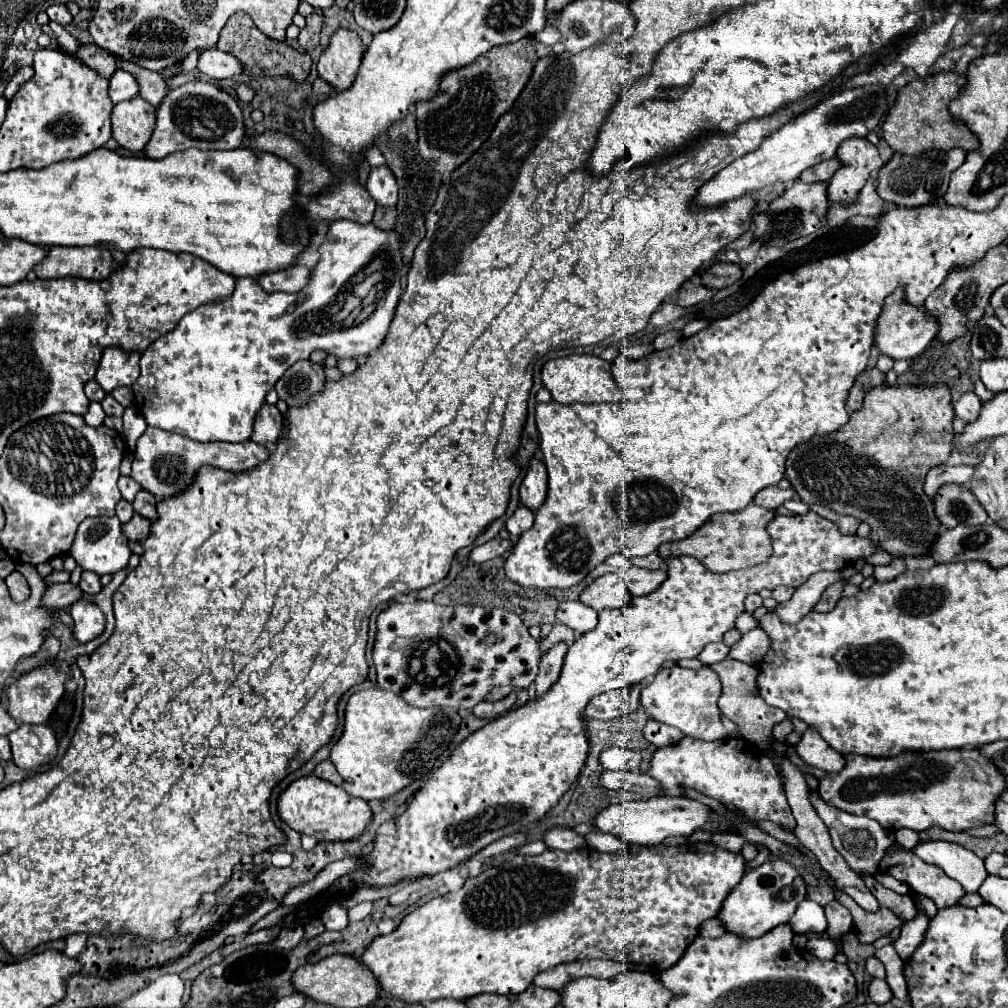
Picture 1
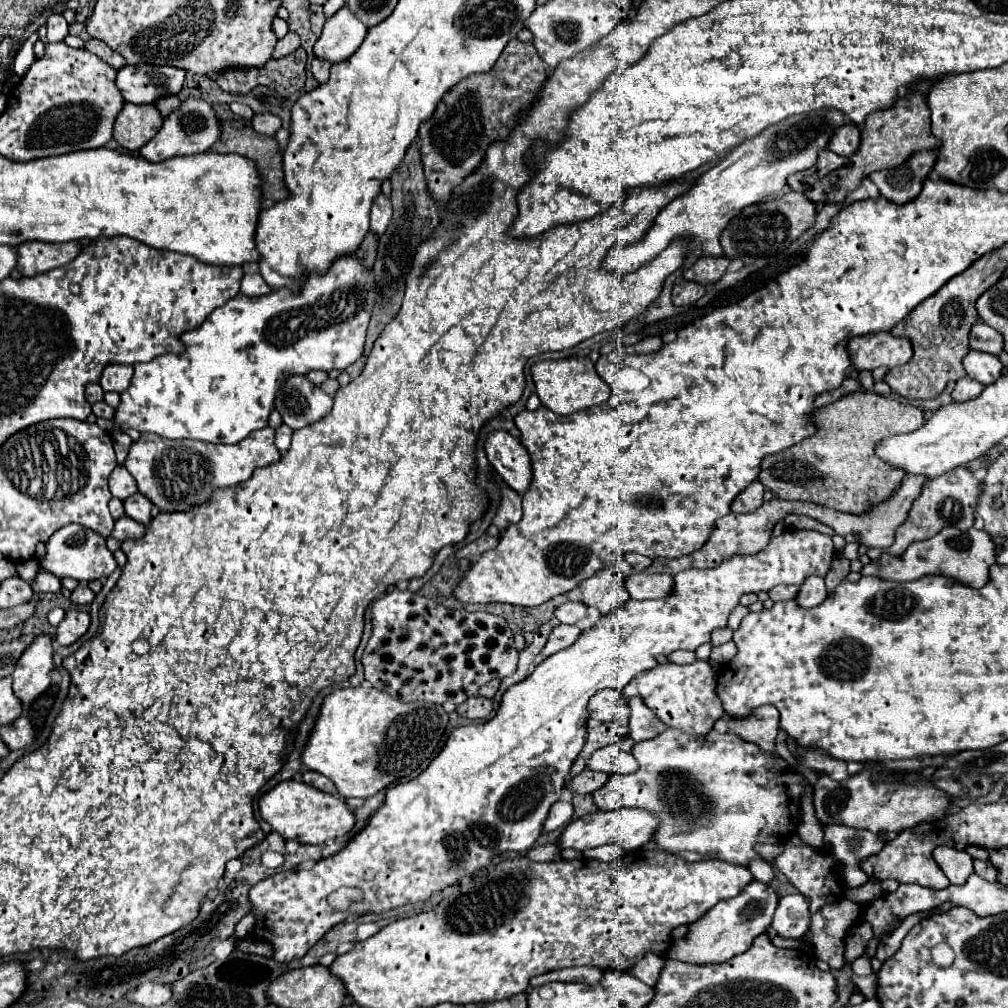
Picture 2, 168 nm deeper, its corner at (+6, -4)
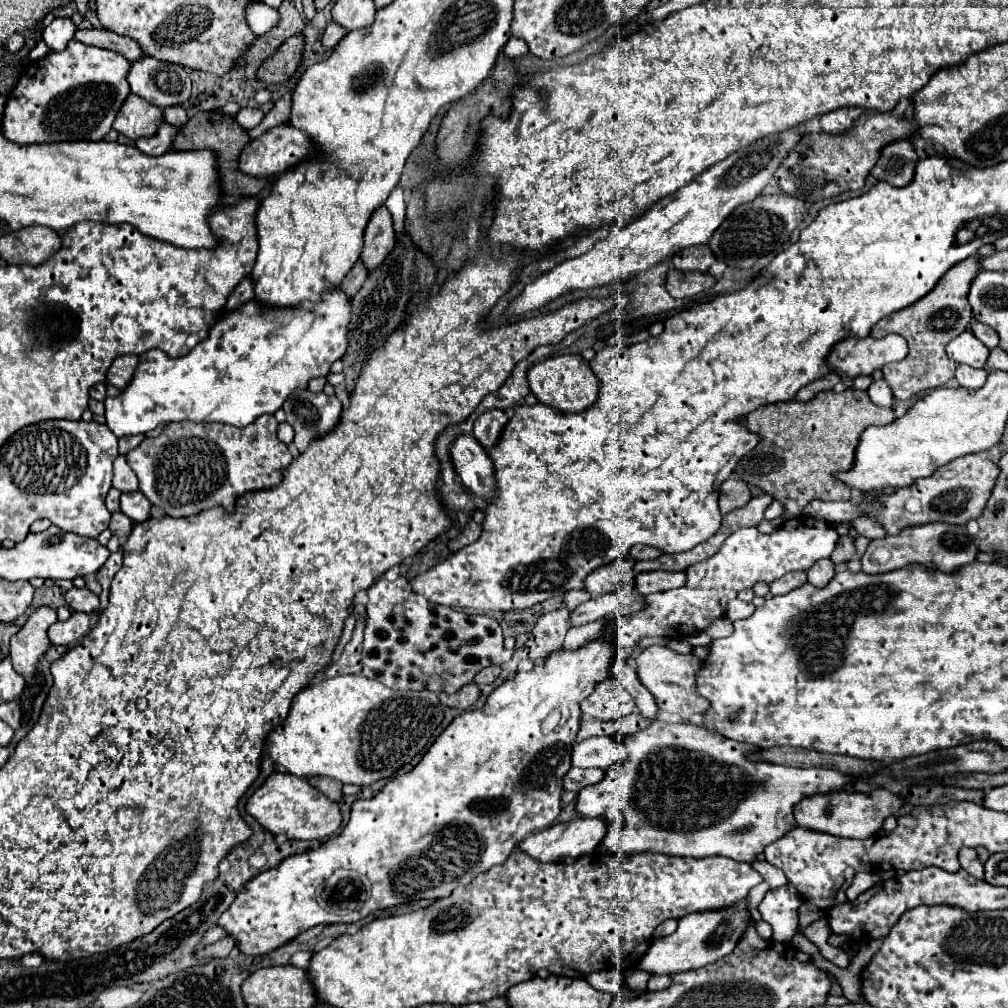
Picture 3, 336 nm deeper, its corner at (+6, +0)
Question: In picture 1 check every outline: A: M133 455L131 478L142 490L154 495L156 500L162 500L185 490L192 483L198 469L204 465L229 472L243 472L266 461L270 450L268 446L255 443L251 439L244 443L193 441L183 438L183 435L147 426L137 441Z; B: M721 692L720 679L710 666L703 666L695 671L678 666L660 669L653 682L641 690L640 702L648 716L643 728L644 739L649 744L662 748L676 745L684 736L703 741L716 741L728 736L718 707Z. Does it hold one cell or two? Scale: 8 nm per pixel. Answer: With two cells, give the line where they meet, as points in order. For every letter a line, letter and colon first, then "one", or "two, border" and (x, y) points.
A: one
B: two, border (648, 719), (674, 726), (684, 735)

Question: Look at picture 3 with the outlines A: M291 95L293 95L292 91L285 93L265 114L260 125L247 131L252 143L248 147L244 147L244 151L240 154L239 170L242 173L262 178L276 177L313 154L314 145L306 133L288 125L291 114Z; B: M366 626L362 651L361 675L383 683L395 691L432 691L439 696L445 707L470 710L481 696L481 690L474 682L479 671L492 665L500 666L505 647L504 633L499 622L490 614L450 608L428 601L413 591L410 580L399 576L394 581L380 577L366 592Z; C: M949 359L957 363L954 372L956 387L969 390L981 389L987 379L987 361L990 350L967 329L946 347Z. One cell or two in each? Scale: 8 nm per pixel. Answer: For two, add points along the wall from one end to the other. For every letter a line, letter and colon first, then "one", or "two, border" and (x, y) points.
A: two, border (287, 124), (283, 123), (272, 126), (252, 141)
B: two, border (473, 682), (468, 682), (455, 693), (438, 694)
C: two, border (958, 364), (964, 363), (974, 368), (986, 369)

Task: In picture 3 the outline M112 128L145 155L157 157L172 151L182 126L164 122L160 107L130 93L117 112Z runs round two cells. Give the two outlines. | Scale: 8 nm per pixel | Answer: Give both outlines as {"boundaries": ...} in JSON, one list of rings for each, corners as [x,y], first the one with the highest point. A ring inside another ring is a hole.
{"boundaries":[[[[130,93],[117,112],[112,128],[134,143],[137,139],[153,137],[162,123],[164,115],[160,107]]],[[[164,122],[160,125],[153,137],[137,139],[137,141],[133,143],[133,146],[137,147],[137,149],[145,153],[145,155],[153,157],[165,155],[165,153],[172,151],[174,148],[174,141],[177,139],[177,135],[180,134],[181,128],[182,126],[171,125],[170,123]]]]}

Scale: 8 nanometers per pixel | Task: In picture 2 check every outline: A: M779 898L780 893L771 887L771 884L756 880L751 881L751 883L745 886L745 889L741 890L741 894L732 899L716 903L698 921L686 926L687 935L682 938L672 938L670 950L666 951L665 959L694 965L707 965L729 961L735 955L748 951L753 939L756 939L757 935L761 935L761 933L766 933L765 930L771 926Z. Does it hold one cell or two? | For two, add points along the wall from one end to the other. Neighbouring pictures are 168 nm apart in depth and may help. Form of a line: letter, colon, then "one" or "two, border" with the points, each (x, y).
A: one

